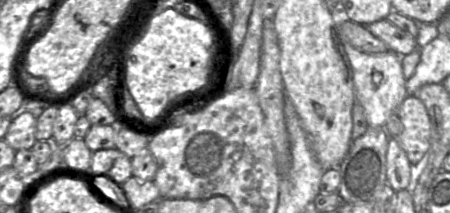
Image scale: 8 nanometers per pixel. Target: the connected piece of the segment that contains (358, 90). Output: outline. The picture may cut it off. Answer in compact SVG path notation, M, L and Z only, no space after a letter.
M341 35L341 43L352 67L355 101L363 106L369 127L385 127L390 115L408 95L402 56L391 50L376 54L362 52L355 48L344 35Z

